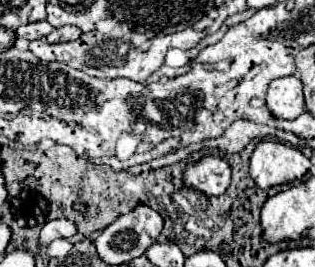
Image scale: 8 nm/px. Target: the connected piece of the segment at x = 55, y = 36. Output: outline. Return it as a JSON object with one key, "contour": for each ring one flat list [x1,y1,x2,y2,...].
{"contour":[[66,25,66,27,54,29,54,31,46,37,46,41,48,41,48,43,66,43,66,41,76,41,78,37,80,37,80,29]]}

